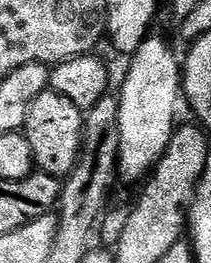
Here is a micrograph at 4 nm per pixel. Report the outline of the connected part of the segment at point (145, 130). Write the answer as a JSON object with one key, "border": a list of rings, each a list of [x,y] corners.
{"border":[[[149,36],[131,55],[128,75],[118,93],[118,120],[116,131],[120,134],[118,174],[128,182],[139,183],[147,179],[160,157],[170,144],[172,131],[178,125],[176,105],[182,102],[182,62],[164,38]]]}

